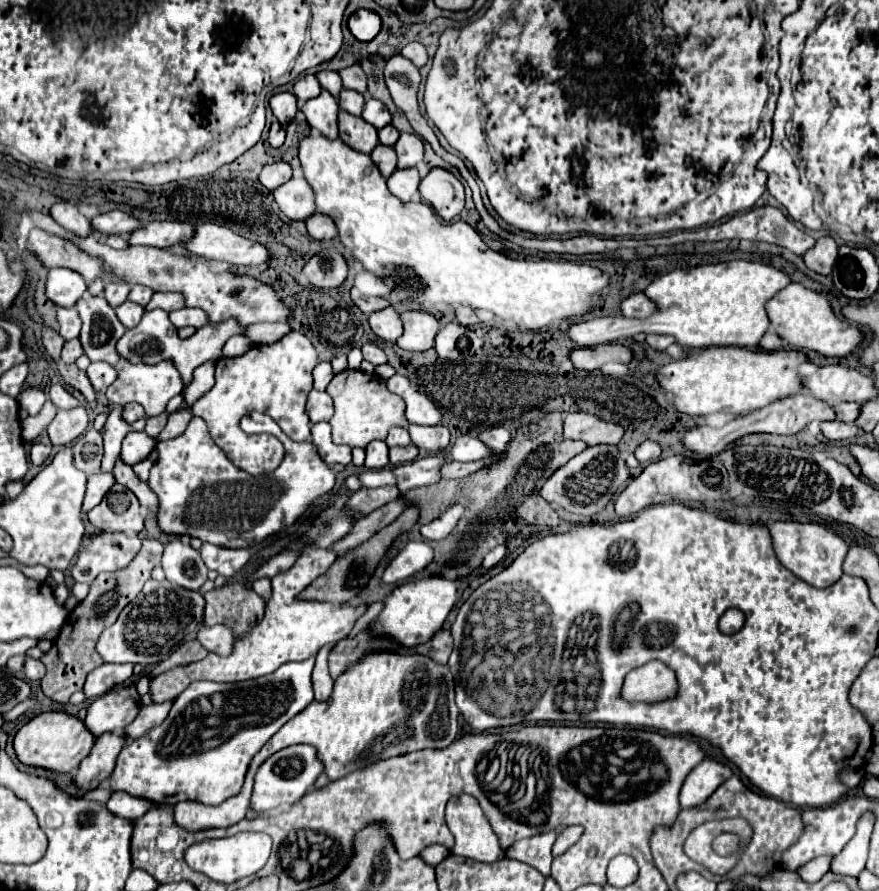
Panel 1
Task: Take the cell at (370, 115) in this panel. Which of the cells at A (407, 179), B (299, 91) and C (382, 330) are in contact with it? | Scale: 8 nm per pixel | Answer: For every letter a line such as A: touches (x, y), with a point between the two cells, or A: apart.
A: apart
B: apart
C: apart

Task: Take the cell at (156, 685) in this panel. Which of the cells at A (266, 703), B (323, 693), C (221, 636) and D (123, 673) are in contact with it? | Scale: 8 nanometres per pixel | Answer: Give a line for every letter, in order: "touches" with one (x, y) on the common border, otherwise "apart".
A: touches (241, 680)
B: touches (324, 645)
C: touches (223, 656)
D: apart

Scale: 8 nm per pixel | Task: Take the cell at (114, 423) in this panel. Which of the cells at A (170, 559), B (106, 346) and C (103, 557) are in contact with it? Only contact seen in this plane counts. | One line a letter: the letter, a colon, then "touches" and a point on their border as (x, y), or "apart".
A: apart
B: apart
C: apart

